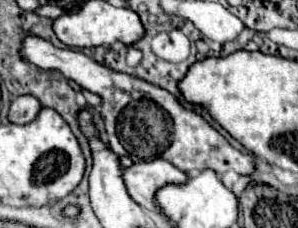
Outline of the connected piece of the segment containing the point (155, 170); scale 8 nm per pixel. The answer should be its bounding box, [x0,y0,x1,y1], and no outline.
[123,158,187,212]

